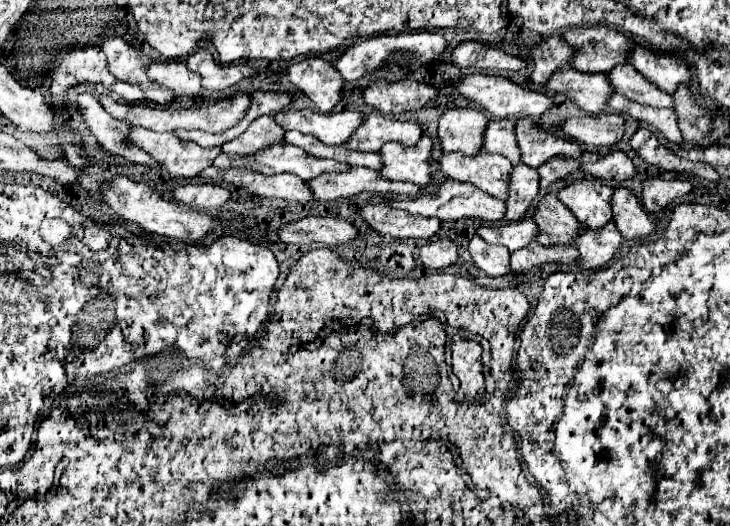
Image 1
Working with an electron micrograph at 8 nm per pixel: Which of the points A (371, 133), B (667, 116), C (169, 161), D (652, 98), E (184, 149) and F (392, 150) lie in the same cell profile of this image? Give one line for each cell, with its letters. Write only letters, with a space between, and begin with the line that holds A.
A
B
C E
D
F

